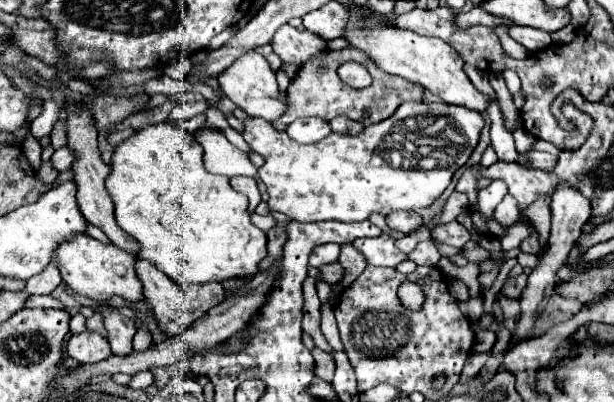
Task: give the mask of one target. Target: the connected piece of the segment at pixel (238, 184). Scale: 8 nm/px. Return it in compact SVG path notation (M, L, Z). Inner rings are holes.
M231 177L231 187L243 193L245 197L249 197L249 213L253 213L261 201L261 193L255 177Z

